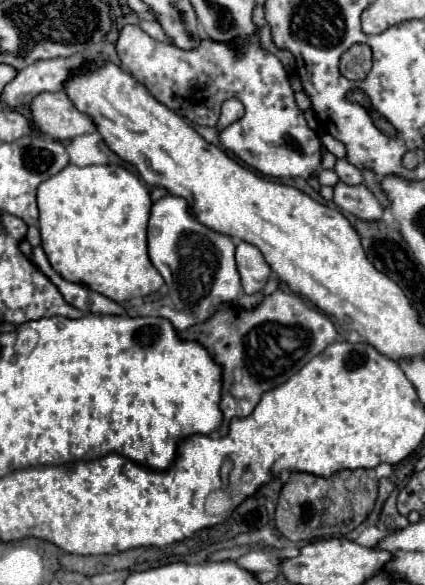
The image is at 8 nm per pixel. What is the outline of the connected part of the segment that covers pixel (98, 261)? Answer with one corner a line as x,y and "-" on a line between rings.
69,164
63,172
45,180
37,190
39,204
39,230
41,246
55,268
65,280
77,282
95,290
113,302
125,302
131,298
147,296
163,286
163,276
155,270
147,256
147,222
151,214
149,188
129,170
111,166
75,166

